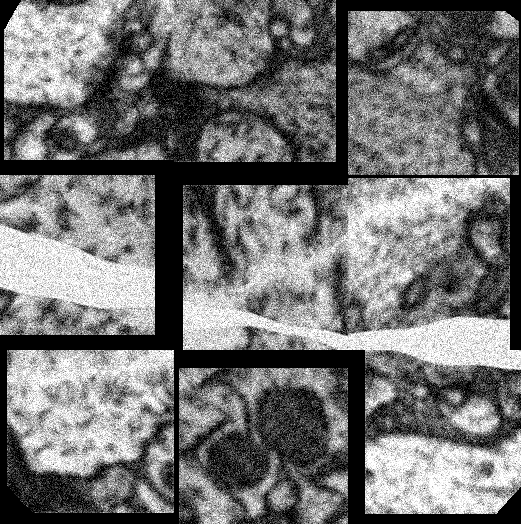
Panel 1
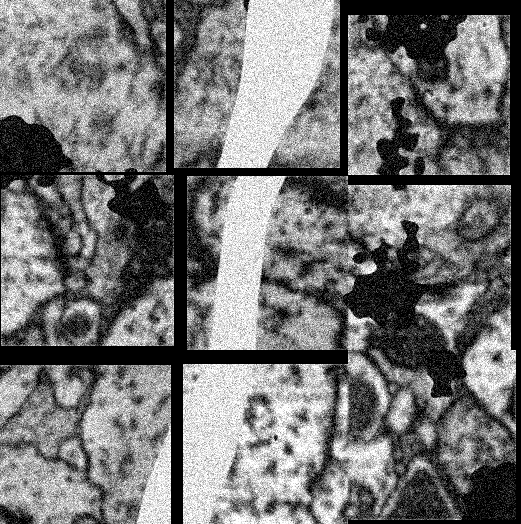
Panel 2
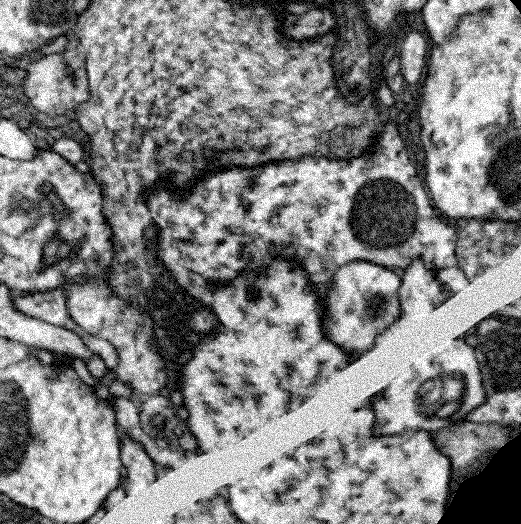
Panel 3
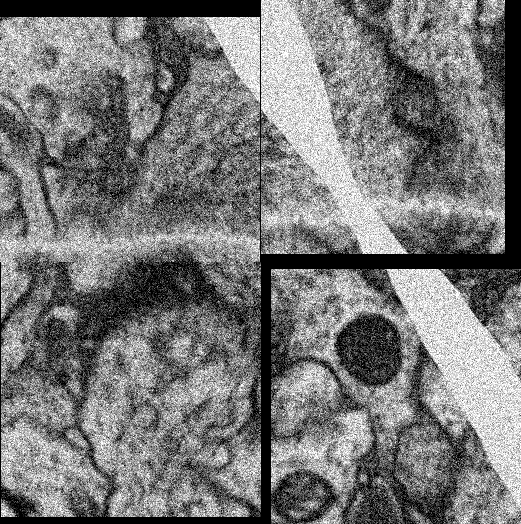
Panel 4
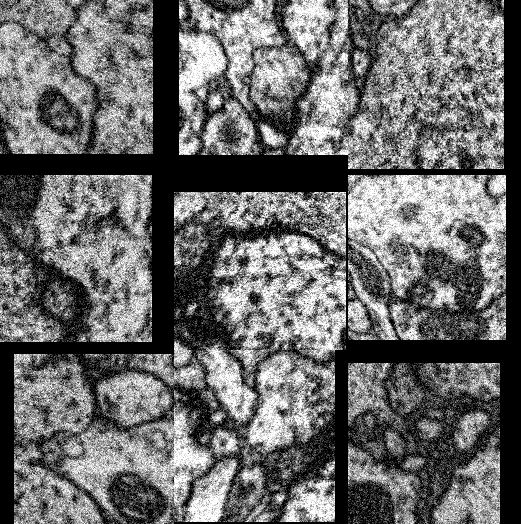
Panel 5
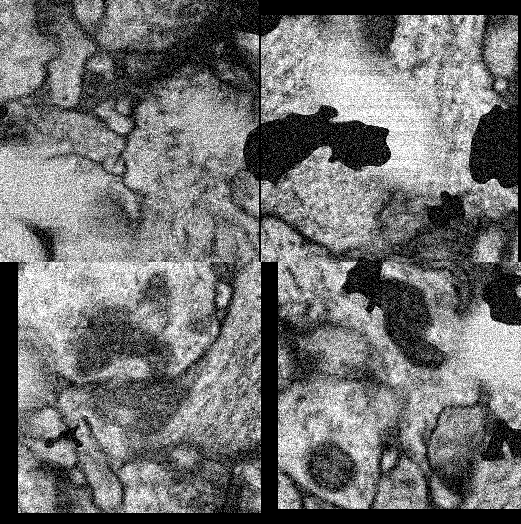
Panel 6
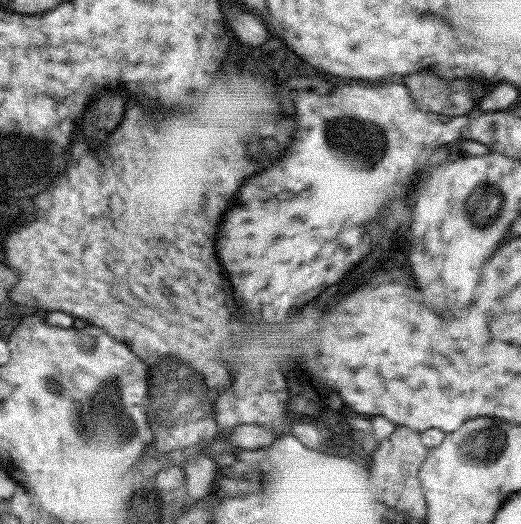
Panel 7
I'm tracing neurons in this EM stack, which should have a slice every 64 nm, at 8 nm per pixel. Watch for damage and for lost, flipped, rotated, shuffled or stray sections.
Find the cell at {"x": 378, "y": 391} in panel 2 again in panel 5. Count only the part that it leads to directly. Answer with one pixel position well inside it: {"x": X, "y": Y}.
{"x": 127, "y": 399}

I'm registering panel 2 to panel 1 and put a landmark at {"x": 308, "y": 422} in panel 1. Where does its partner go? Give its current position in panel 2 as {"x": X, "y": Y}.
{"x": 415, "y": 332}

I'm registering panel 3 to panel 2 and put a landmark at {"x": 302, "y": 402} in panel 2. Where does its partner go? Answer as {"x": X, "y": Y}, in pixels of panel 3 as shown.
{"x": 312, "y": 337}

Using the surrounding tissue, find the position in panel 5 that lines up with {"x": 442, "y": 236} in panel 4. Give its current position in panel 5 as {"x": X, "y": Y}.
{"x": 414, "y": 421}

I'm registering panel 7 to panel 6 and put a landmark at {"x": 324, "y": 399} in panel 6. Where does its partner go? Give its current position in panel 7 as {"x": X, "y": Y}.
{"x": 429, "y": 221}

